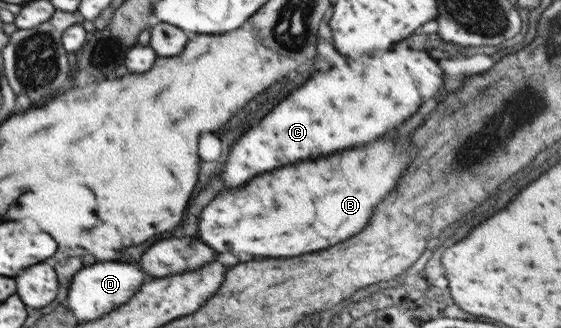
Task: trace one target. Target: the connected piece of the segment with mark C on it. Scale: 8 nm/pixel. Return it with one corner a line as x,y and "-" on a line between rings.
391,50
383,52
381,56
373,58
373,64
351,64
347,68
333,68
323,74
315,74
297,90
293,90
285,100
281,100
257,126
249,128
239,140
235,140
229,156
225,158
225,164
221,166
221,178
225,188
237,188
251,180
257,174
281,168
285,164
293,164
299,160
319,158
331,152
339,152
353,146
363,146
403,120
411,118
419,106
433,98
437,90
443,84
443,72
437,66
437,62
427,52
415,52
415,50

